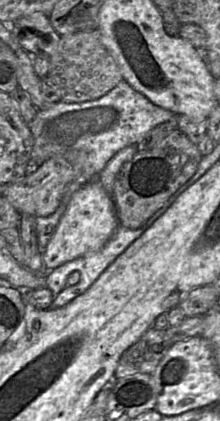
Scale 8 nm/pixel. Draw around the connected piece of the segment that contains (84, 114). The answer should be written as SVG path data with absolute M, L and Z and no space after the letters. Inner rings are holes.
M124 79L98 99L80 103L58 102L49 105L45 109L37 110L35 118L28 125L33 135L34 143L27 174L36 171L38 167L52 157L63 157L70 163L73 169L73 179L68 184L58 208L49 216L35 218L37 245L42 254L55 233L73 193L86 183L96 179L118 151L130 145L137 145L153 128L170 121L174 115L173 112L153 104Z

